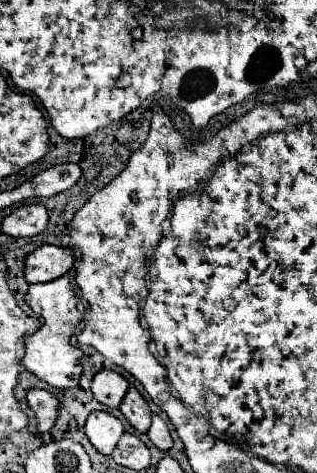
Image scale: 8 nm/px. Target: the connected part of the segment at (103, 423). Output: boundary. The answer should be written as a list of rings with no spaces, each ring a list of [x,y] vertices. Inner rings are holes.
[[[91,412],[85,424],[85,434],[91,440],[91,444],[105,456],[111,456],[113,448],[117,446],[121,434],[123,434],[123,424],[109,412]]]

